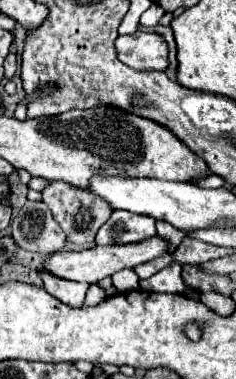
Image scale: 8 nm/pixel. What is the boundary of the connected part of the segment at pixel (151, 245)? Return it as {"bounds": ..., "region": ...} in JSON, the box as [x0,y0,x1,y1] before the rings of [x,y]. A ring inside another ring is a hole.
{"bounds":[44,234,170,284],"region":[[[158,234],[154,238],[148,238],[144,242],[134,242],[134,244],[112,244],[112,246],[94,246],[82,252],[56,252],[52,254],[44,268],[52,270],[52,274],[60,276],[60,278],[68,278],[68,280],[76,280],[76,282],[88,282],[88,284],[96,284],[98,280],[116,274],[118,270],[124,268],[136,268],[144,262],[150,262],[162,254],[170,254],[170,242],[166,238],[160,238]]]}

